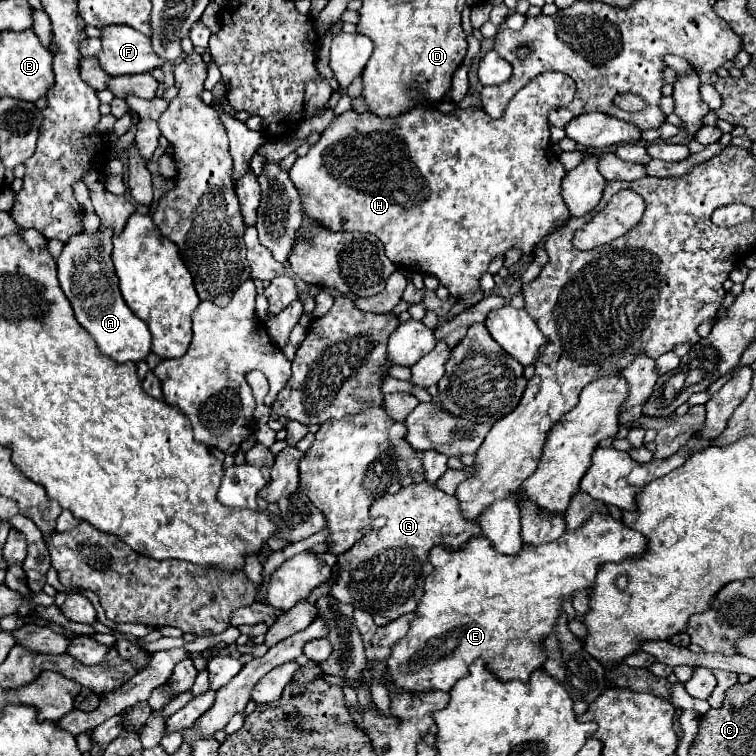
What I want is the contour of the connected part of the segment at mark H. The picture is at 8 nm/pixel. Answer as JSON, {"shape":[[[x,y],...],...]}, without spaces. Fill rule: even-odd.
{"shape":[[[543,72],[541,76],[531,80],[525,88],[521,88],[515,94],[511,104],[507,106],[507,112],[497,120],[489,118],[481,108],[467,108],[467,110],[455,110],[451,114],[441,114],[439,110],[435,110],[431,106],[417,106],[415,110],[411,110],[399,118],[387,118],[387,120],[383,120],[375,114],[369,114],[369,112],[359,114],[355,110],[347,110],[345,114],[333,118],[329,128],[321,134],[319,142],[313,144],[303,158],[297,158],[289,176],[295,184],[295,188],[305,194],[303,210],[309,216],[313,216],[315,220],[319,220],[323,226],[327,226],[329,230],[349,230],[349,232],[375,234],[383,242],[387,258],[391,258],[399,268],[405,268],[405,270],[413,268],[413,272],[417,272],[417,274],[419,272],[433,274],[439,278],[439,282],[449,290],[449,294],[453,298],[463,298],[463,296],[469,296],[479,290],[479,278],[487,270],[489,262],[495,256],[505,254],[509,248],[519,248],[523,254],[531,254],[533,248],[547,234],[551,234],[555,230],[555,220],[559,220],[559,218],[569,220],[569,210],[561,200],[561,180],[565,176],[565,168],[551,148],[547,116],[549,116],[551,108],[571,104],[573,94],[575,94],[575,82],[567,74]]]}

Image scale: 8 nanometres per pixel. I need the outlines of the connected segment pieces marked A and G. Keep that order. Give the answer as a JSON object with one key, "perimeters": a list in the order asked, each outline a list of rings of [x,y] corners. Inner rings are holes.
{"perimeters":[[[[103,224],[93,236],[71,236],[71,240],[65,242],[61,256],[57,258],[59,282],[75,310],[77,322],[93,336],[101,352],[115,362],[139,362],[145,360],[145,356],[151,352],[151,334],[147,324],[137,318],[121,298],[115,268],[111,262],[111,250],[111,228],[103,228]]],[[[413,482],[397,494],[385,494],[375,500],[371,518],[379,516],[387,518],[383,528],[365,534],[365,538],[351,550],[337,556],[339,578],[329,594],[371,616],[379,614],[395,620],[413,612],[423,596],[423,580],[433,570],[429,564],[429,550],[439,544],[445,548],[461,548],[471,536],[481,534],[481,526],[475,520],[463,518],[455,496],[449,496],[427,482]]]]}

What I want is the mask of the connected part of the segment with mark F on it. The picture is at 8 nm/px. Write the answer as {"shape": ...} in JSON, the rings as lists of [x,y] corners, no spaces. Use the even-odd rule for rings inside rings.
{"shape":[[[111,24],[101,28],[103,48],[97,56],[101,68],[109,76],[143,74],[159,68],[163,60],[153,52],[149,36],[127,28],[127,24]]]}

